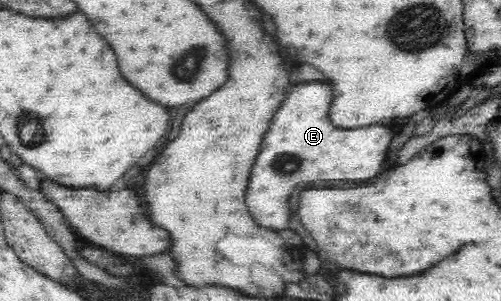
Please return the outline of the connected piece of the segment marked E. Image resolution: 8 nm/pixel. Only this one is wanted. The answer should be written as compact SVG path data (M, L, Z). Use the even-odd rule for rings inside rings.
M310 80L294 88L284 100L276 120L262 142L258 160L252 168L246 204L260 226L272 230L288 228L288 196L300 182L310 180L368 180L382 170L392 132L384 126L364 126L354 130L336 128L326 116L326 102L332 98L328 84Z

